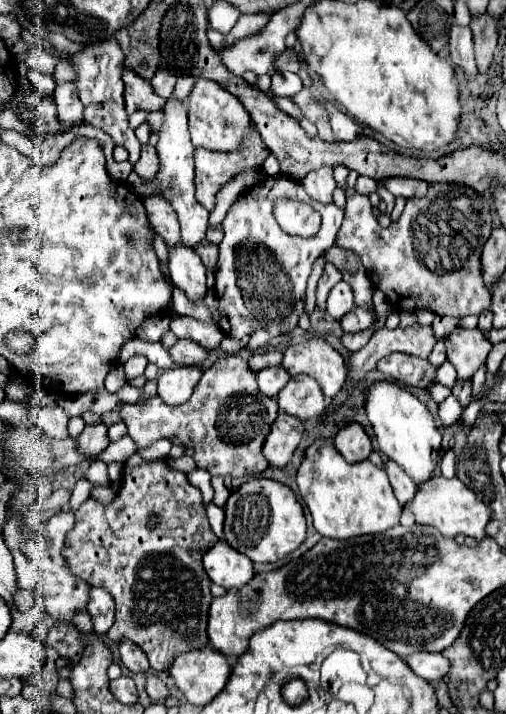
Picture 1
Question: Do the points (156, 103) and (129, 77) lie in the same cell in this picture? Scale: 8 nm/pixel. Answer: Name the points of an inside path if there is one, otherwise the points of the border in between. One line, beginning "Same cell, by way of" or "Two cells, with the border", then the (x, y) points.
Same cell, by way of (141, 92)

